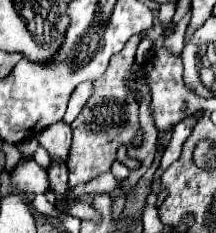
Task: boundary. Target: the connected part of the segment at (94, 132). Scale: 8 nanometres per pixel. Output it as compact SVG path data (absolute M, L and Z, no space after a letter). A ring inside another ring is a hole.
M131 36L123 52L111 58L107 72L99 80L93 82L91 98L83 106L81 114L71 122L73 144L71 144L71 152L67 160L69 188L75 188L77 184L85 184L103 172L111 172L111 164L117 160L115 152L119 150L119 144L133 146L133 140L139 132L139 118L137 118L139 100L135 92L125 84L125 80L127 76L133 74L135 52L137 52L139 42L141 42L141 36Z

